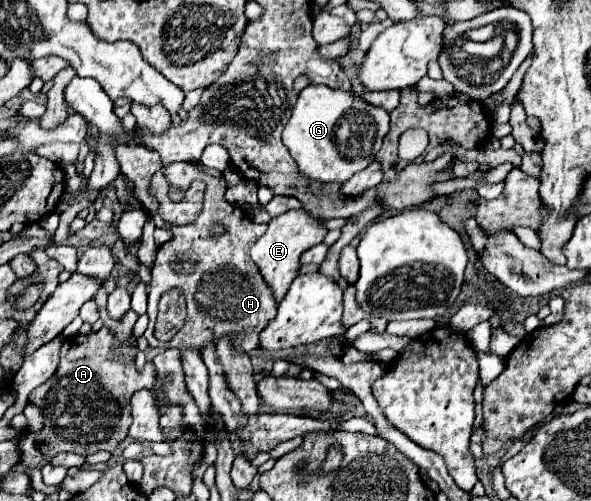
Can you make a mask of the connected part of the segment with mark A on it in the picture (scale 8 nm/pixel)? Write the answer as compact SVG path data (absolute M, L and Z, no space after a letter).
M105 326L89 336L79 334L63 342L57 372L29 396L43 410L45 426L33 434L33 444L19 444L19 462L25 468L43 468L57 452L65 452L67 448L81 448L81 456L101 450L115 452L127 438L133 422L129 400L133 392L153 386L155 370L147 366L143 372L137 372L133 364L111 362L105 352L111 344L113 338Z

